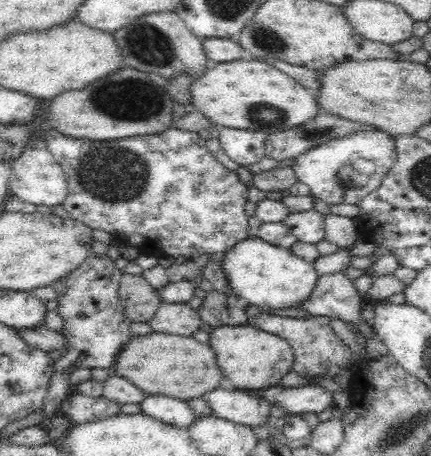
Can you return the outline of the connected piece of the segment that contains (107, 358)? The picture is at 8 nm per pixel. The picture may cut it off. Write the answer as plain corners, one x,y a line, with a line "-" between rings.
91,251
87,260
79,264
79,268
53,284
59,303
56,312
63,318
63,330
60,332
66,343
60,358
54,361
51,384
41,408
43,418
51,419
59,414
62,403
73,393
69,388
69,374
75,368
91,368
93,371
96,368
107,368
112,373
119,352
133,338
129,331
131,321
125,315
118,294
123,276
123,270
119,270
109,256
97,256

